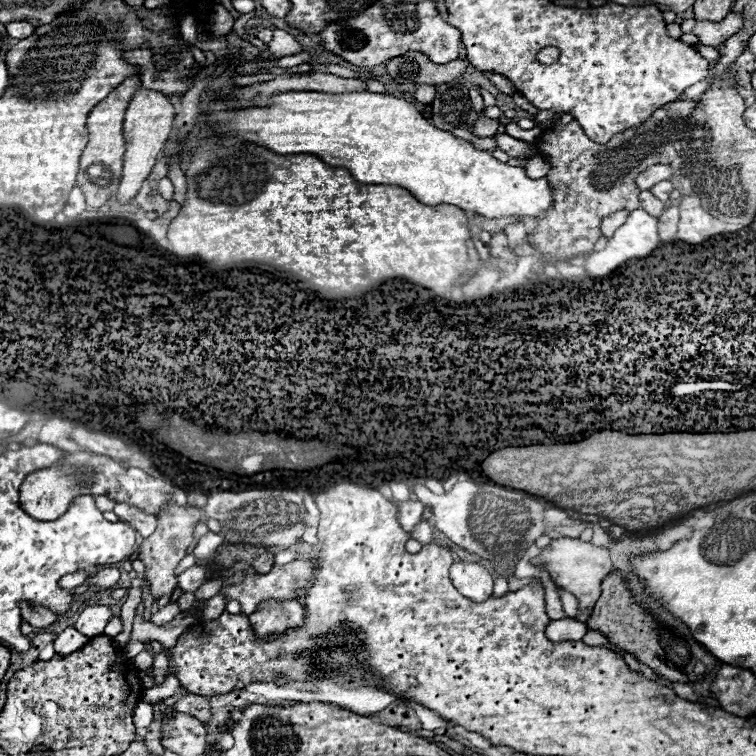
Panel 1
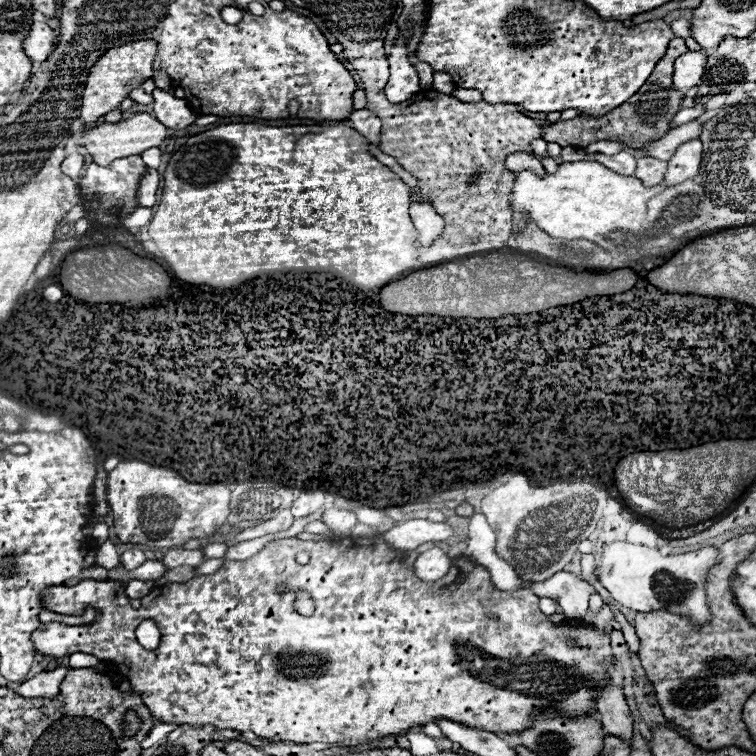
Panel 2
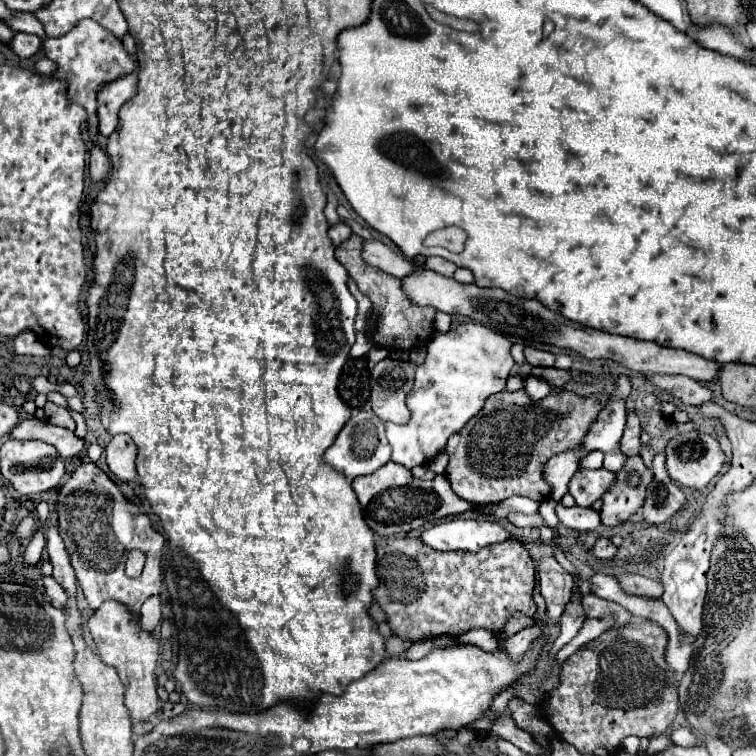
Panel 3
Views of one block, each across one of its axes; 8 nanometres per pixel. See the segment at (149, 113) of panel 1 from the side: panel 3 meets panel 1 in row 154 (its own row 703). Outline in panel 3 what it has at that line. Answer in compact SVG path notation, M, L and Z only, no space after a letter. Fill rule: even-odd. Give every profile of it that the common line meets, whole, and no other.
M116 601L104 602L88 620L88 630L96 642L98 654L104 664L116 668L122 684L124 684L124 704L132 716L132 720L150 720L158 710L156 696L156 676L154 668L160 658L160 646L154 636L140 630L140 622L134 622L126 606ZM104 614L104 616L100 616ZM104 618L104 620L102 620Z

